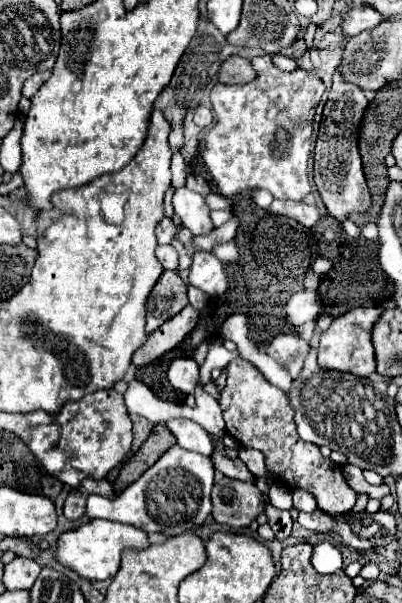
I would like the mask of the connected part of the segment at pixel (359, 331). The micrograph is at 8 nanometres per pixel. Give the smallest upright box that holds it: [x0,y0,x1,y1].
[319,307,379,377]

